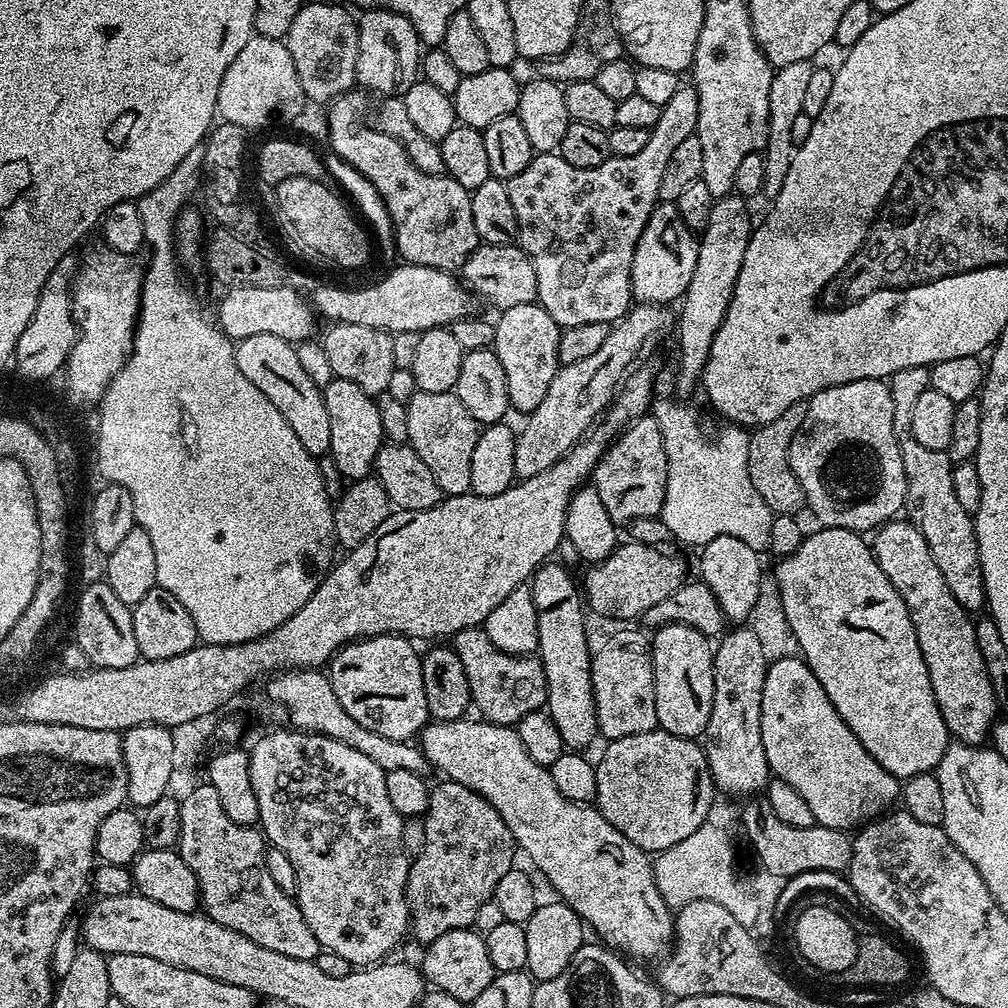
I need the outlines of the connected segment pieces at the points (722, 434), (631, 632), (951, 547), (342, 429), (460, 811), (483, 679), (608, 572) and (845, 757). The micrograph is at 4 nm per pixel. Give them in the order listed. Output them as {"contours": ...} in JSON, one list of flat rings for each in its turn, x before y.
{"contours":[[[656,398,653,399,650,405,650,415,654,418,654,422,658,422,658,430,662,430,662,442,666,446,666,498,662,502,662,510,659,514,660,520,666,522,666,530,670,530,672,540,676,542,681,540,684,544,703,546,719,536,729,536,730,538,742,538,742,542,746,542,746,546,750,546,755,552,763,553,769,547,768,535,770,534,770,526,774,519,774,513,770,510,770,506,766,506,766,502,762,502,762,497,758,495,758,490,754,490,754,482,750,482,750,474,748,473,749,433,737,425,724,422,721,423,721,428,717,430,716,437,711,440,700,429,700,420,696,417,695,410,687,408,684,405,687,403,677,402,675,399,672,400,660,400,660,398]],[[624,626,604,645,595,649,592,658,592,693,596,703,596,726,605,741,630,738,634,734,657,731,656,699,654,698,654,670,652,669,652,645,649,637,643,636,636,626]],[[927,367,898,370,890,377,894,402,894,434,900,437,902,470,906,470,904,512,907,519,920,531,922,538,926,538,926,546,930,546,930,554,934,554,934,562,938,565,938,570,942,570,946,586,950,586,950,594,958,598,958,606,965,608,969,614,980,614,985,611,986,601,973,513,962,510,954,495,954,465,948,453,926,450,926,446,921,446,912,437,910,430,910,410,914,410,918,394,922,394,922,390,929,386]],[[333,378,322,389,326,414,330,414,330,446,328,452,336,468,349,481,365,479,373,471,376,455,384,440,382,418,378,418,376,400,362,386]],[[447,778,441,779,441,784,431,789,428,794,428,810,423,815,426,830,425,849,421,853,414,856,408,870,408,911,410,913,411,923,414,925,414,936,421,940,421,945,427,946,434,942,434,938,438,938,442,934,446,934,450,930,458,930,459,928,472,928,475,925,476,915,480,912,480,907,484,903,492,900,494,890,498,886,498,882,502,878,502,874,506,874,514,866,512,860,518,856,516,840,510,834,510,830,506,826,506,822,502,822,502,814,498,814,498,810,494,810,494,806,490,806,490,802,486,802,486,798,482,798,482,794,478,794,474,790,470,790,466,786,462,786,458,782]],[[483,627,467,628,456,633,454,647,458,658,462,658,462,666,470,682,472,704,488,723,515,726,519,720,526,718,526,714,541,711,547,705,546,674,535,655,511,656,498,650]],[[621,543,609,556,587,570,582,580,582,596,587,607,600,616,609,616,612,620,632,622,643,617,650,606,658,606,662,598,670,598,678,586,686,582,684,576,688,568,680,556,671,556,663,547,655,544]],[[799,655,784,656,781,660,773,659,768,665,766,682,762,686,762,746,766,750,766,762,768,763,769,773,777,780,790,782,790,786,794,786,794,790,798,790,798,794,802,794,806,806,810,806,810,811,813,812,819,827,852,830,857,826,863,826,877,819,881,814,887,813,895,805,892,803,895,800,897,803,898,797,901,795,901,781,882,766,878,766,878,762,874,762,874,758,870,758,866,746,862,746,862,742,858,742,858,738,854,738,854,730,850,730,850,726,846,726,846,722,842,722,838,710,834,710,834,702,830,702,826,690,822,690,822,682,818,682,818,678,814,678,810,666,804,663]]]}

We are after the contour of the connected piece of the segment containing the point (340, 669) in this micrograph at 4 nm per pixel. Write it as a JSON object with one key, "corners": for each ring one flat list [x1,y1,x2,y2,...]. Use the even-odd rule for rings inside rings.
{"corners":[[367,636,364,640,354,640,344,645,330,661,330,679,334,694,338,694,338,702,342,702,342,710,366,726,366,730,374,730,374,734,382,734,382,738,411,741,424,731,424,725,430,717,426,706,426,690,422,686,421,653,416,652,417,645,407,636]]}

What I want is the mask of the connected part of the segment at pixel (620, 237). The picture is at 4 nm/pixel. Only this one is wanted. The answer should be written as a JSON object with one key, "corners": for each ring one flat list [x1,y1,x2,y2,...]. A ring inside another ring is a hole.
{"corners":[[684,82,661,107,658,122,649,131,646,146,642,146,638,154,612,156,602,162,602,166,575,168,556,152,541,152,533,155,530,166,526,166,522,174,514,174,514,178,507,181,514,218,518,218,518,246,530,258,538,278,536,300,561,329,586,326,586,322,611,326,623,320,633,307,632,263,638,238,660,200,662,174,666,162,670,162,670,154,674,154,674,146,680,145,682,138,693,136,697,122,698,94,691,83]]}

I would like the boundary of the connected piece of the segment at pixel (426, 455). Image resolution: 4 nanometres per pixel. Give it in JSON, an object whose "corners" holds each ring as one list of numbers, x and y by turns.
{"corners":[[417,391,408,399,406,426,408,443,426,462,434,482,438,482,444,496,462,496,470,489,470,454,478,435,478,425,474,417,458,402,455,391,430,394]]}

